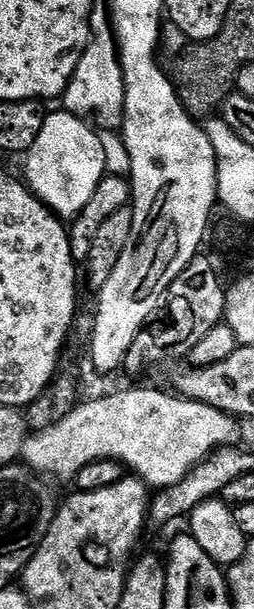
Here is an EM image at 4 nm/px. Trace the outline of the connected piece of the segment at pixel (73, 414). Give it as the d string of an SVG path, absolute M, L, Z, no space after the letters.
M120 390L93 402L81 401L54 428L29 433L19 457L29 470L49 479L72 480L94 460L114 460L149 488L178 484L213 450L231 447L237 441L238 422L210 404L168 394Z

